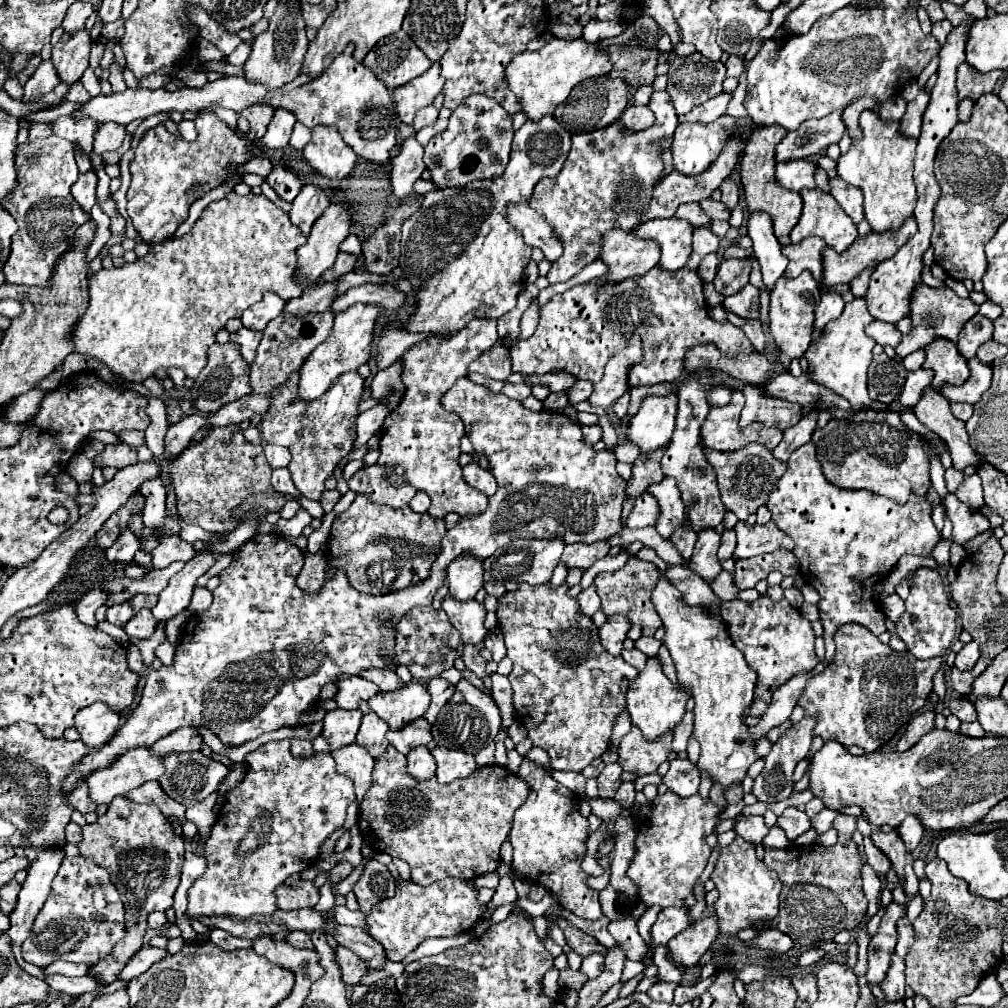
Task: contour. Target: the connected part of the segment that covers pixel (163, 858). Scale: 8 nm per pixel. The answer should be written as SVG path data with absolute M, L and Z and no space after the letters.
M118 796L108 804L106 814L100 816L98 822L82 828L82 842L78 848L84 858L94 860L110 872L126 906L124 940L114 946L110 956L90 968L92 974L98 974L106 984L112 984L122 966L126 966L126 962L142 948L142 936L148 930L146 914L152 910L168 910L172 906L172 896L178 888L184 862L184 838L174 832L168 818L156 806L136 804L126 796Z

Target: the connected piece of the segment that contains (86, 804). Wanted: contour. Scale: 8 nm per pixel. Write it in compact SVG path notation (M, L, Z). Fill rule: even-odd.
M82 784L80 788L76 788L72 794L70 794L70 804L80 810L82 814L86 812L96 812L98 810L98 804L94 804L94 800L90 800L90 794L86 790L86 784Z

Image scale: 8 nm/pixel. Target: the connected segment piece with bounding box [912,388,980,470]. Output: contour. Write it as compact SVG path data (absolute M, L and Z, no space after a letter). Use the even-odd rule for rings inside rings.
M928 388L924 392L922 400L912 410L914 410L916 418L928 430L936 432L944 440L944 444L952 456L954 468L964 470L966 466L976 466L980 462L980 458L970 448L964 422L954 418L954 414L950 410L950 402L946 398L942 398L942 394Z

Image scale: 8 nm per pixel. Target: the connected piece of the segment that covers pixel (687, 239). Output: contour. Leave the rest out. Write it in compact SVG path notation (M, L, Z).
M668 218L668 220L650 220L642 222L634 234L642 240L654 240L660 246L662 270L678 270L686 264L692 250L692 226L686 220Z

